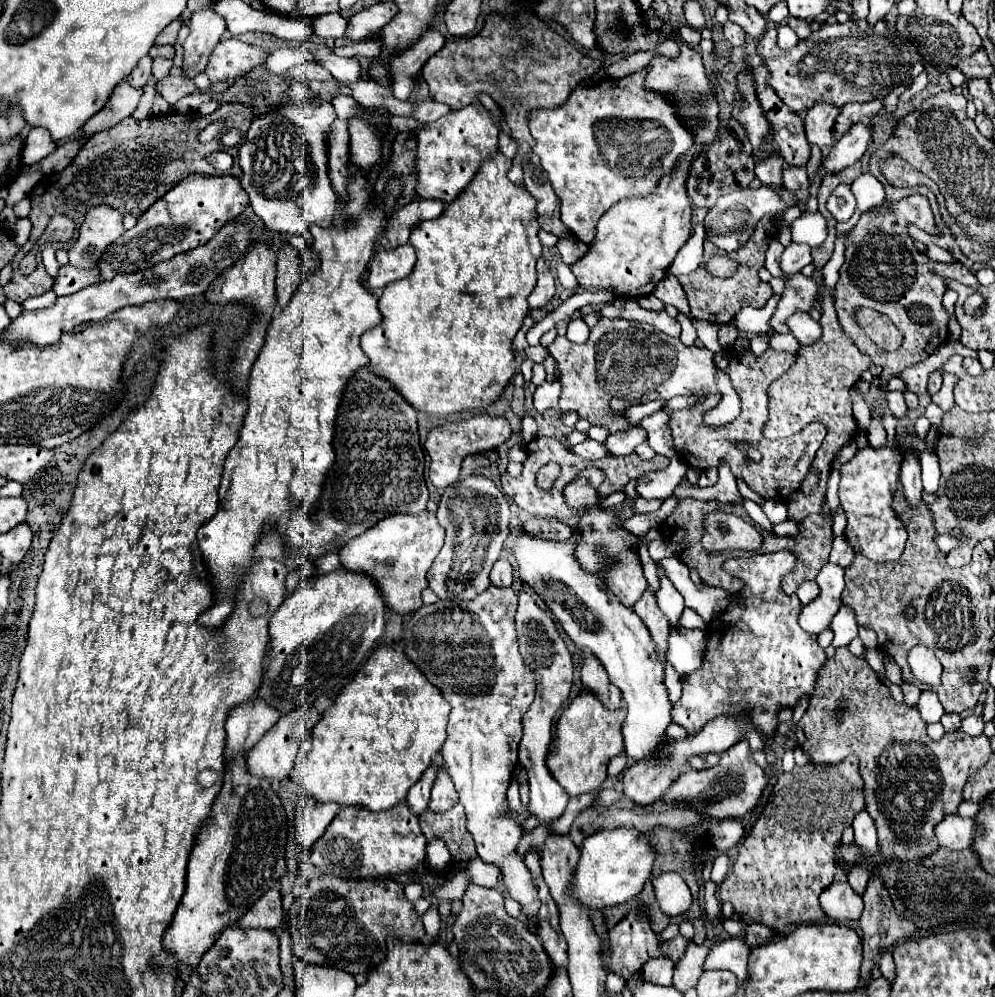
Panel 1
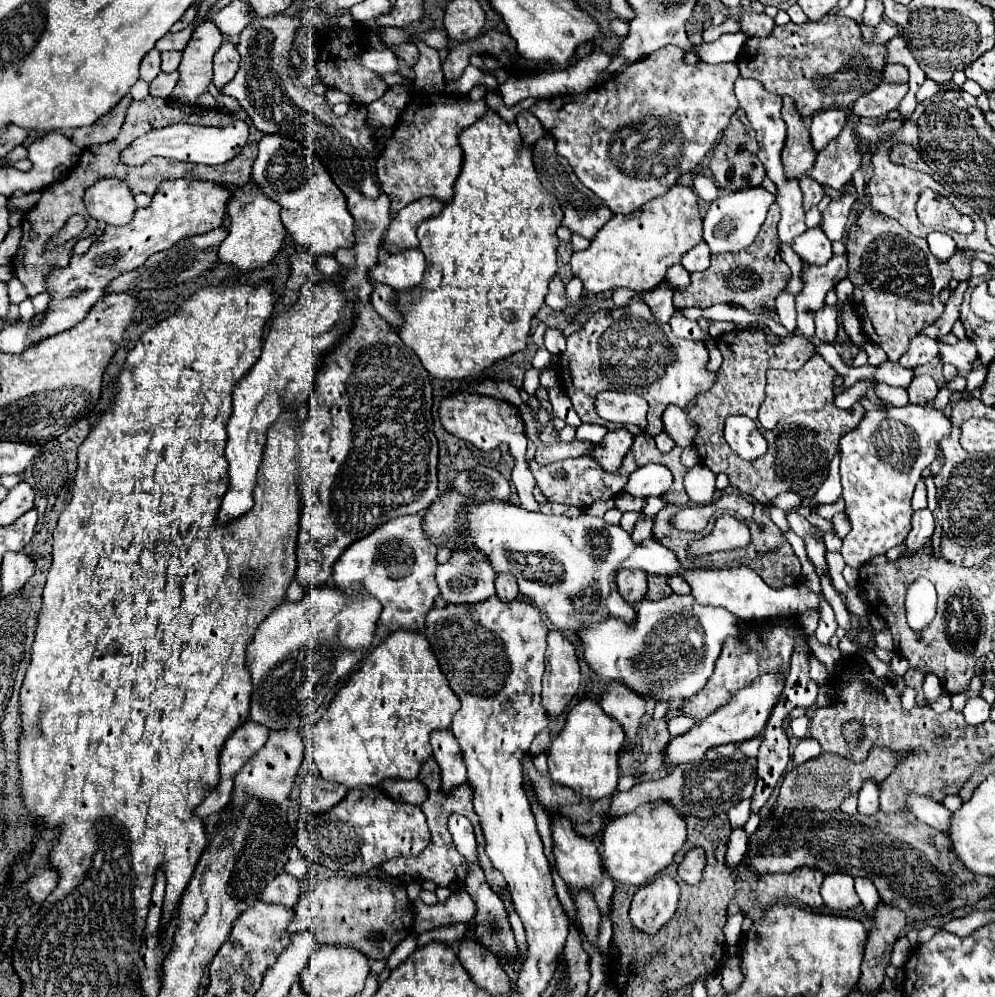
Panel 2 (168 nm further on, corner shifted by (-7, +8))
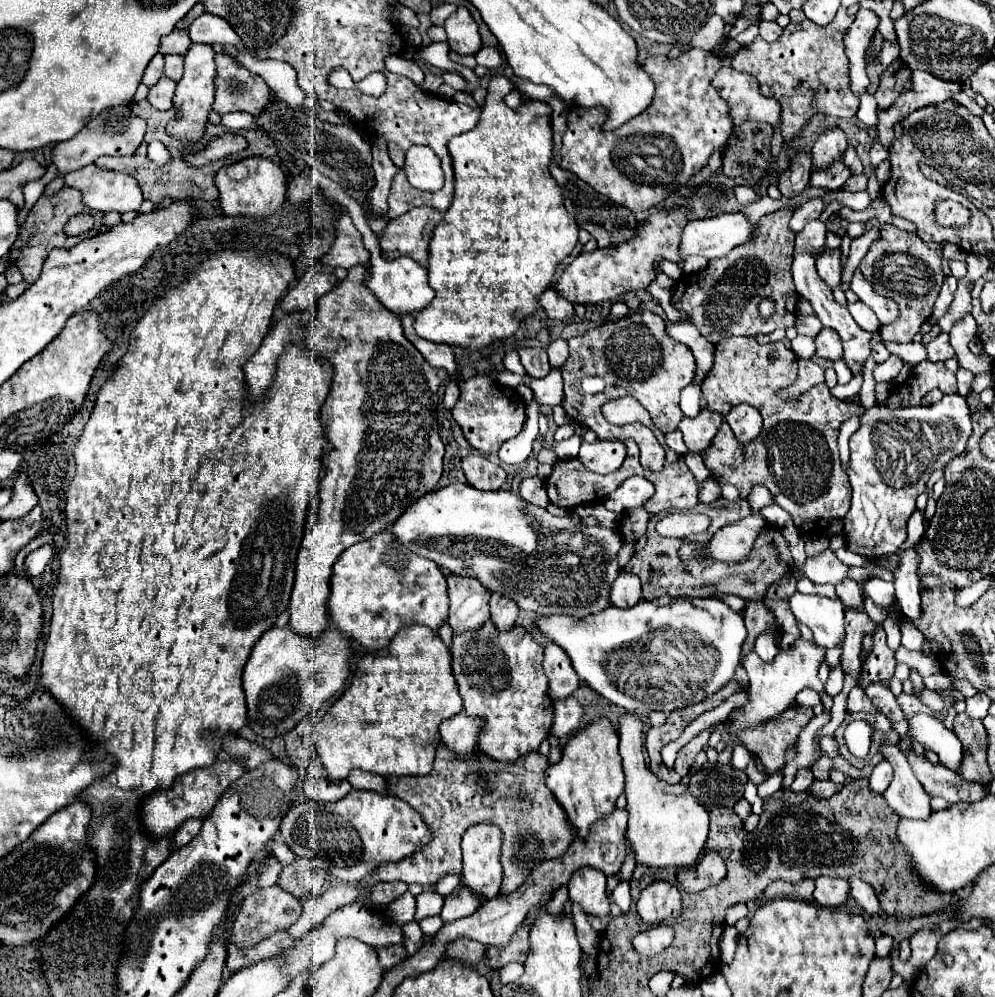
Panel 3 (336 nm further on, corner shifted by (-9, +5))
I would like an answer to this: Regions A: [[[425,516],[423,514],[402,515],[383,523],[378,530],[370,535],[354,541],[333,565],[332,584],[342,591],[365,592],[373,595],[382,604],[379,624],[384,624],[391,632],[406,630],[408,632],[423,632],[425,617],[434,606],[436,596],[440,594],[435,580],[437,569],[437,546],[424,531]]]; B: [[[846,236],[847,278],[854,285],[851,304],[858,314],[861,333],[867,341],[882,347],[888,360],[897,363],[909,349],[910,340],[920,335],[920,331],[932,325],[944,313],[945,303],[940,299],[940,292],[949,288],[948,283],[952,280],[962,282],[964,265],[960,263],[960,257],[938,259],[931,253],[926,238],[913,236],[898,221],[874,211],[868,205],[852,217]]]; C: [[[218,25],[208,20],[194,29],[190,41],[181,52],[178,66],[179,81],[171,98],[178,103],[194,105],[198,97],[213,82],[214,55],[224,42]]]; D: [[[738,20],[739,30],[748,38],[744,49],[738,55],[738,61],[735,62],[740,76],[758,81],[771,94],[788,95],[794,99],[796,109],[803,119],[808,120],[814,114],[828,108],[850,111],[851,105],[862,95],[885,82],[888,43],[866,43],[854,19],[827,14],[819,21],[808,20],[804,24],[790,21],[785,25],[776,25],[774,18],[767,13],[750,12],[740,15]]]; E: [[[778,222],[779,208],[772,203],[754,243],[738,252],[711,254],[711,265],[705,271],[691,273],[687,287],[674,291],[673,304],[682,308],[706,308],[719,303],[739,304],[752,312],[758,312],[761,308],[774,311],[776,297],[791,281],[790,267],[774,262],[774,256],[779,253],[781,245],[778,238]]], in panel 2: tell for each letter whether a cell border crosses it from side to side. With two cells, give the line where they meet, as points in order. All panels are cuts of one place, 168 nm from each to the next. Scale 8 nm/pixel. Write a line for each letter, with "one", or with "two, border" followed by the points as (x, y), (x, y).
A: one
B: one
C: one
D: two, border (775, 24), (766, 36), (752, 36), (748, 38)
E: one

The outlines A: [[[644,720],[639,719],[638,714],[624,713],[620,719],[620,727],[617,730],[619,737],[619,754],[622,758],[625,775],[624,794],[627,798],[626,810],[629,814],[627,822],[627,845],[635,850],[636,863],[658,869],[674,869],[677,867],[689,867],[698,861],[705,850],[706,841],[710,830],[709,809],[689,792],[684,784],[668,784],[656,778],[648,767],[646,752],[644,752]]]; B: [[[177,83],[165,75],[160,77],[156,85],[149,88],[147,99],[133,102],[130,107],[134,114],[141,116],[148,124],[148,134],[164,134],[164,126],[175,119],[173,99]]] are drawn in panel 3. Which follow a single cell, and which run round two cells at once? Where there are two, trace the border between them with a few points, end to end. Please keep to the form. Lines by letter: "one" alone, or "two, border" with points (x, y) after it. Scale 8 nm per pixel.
A: one
B: two, border (146, 101), (160, 110), (172, 107)

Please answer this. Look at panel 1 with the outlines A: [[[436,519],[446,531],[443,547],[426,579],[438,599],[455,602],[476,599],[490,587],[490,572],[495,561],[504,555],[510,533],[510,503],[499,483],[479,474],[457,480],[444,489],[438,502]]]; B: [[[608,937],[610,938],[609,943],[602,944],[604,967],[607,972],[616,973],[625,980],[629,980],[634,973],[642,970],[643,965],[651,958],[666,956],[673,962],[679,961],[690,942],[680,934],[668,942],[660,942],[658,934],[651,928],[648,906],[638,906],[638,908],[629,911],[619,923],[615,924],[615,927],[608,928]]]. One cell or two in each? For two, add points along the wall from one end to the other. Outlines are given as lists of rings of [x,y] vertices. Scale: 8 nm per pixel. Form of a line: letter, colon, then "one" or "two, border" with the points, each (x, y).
A: one
B: one

